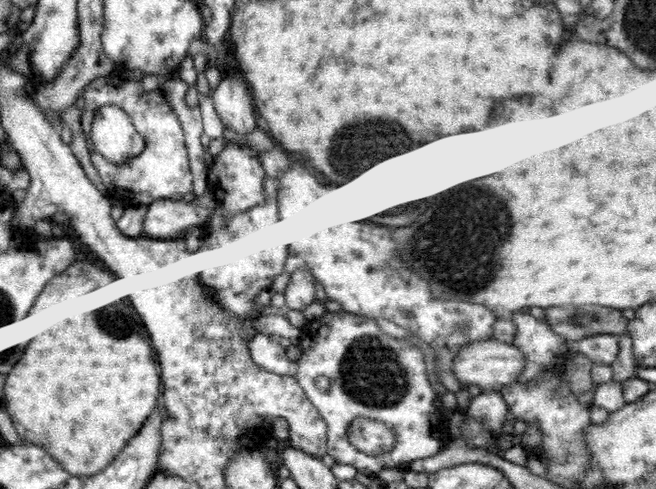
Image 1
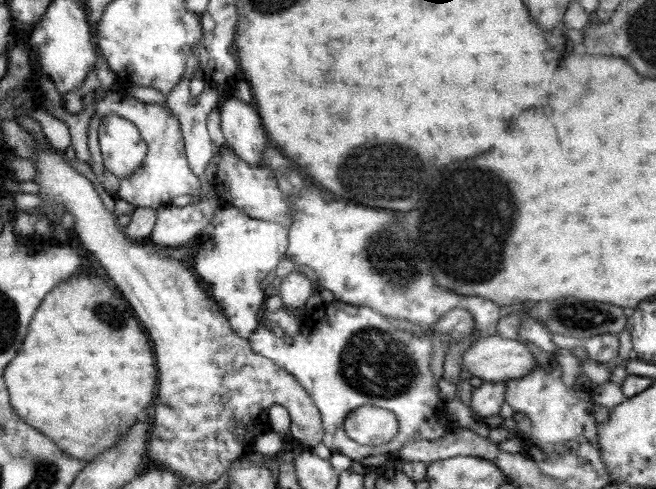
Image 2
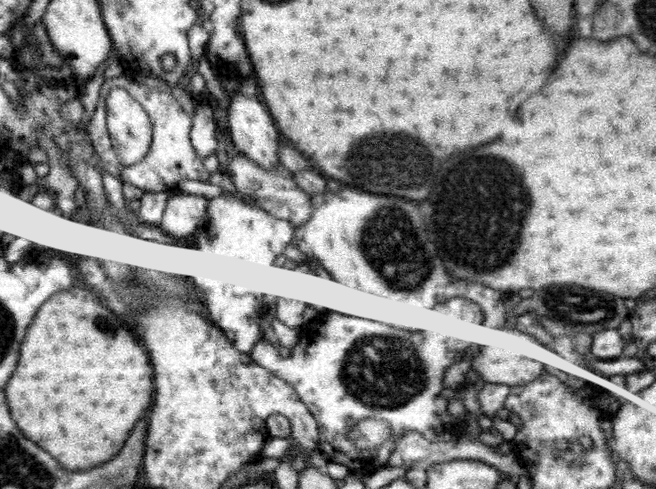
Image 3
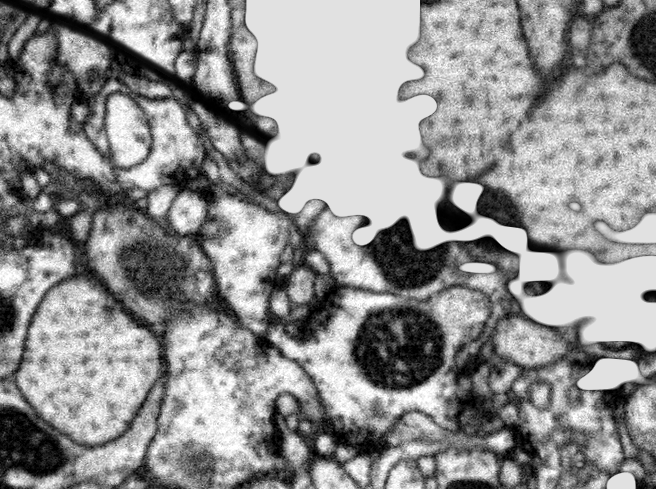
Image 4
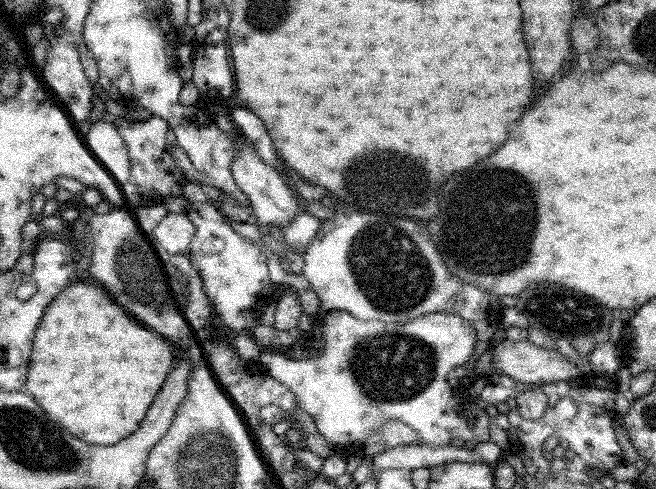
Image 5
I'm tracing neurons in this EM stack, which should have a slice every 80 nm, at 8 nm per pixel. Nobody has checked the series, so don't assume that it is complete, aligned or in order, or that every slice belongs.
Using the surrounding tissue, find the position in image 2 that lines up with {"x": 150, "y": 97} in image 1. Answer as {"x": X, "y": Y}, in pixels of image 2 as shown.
{"x": 154, "y": 107}

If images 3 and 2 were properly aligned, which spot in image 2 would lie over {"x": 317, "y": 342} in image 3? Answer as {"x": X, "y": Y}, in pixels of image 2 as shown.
{"x": 321, "y": 331}

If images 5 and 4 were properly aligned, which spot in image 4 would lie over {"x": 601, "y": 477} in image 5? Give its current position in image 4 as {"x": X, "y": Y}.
{"x": 606, "y": 468}

